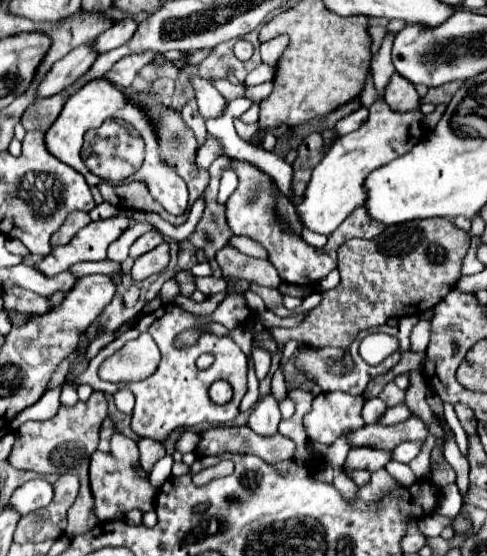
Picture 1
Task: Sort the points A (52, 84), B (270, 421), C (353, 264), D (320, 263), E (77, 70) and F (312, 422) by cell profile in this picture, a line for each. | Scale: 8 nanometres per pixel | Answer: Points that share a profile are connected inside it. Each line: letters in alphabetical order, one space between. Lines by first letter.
A E
B
C
D
F

